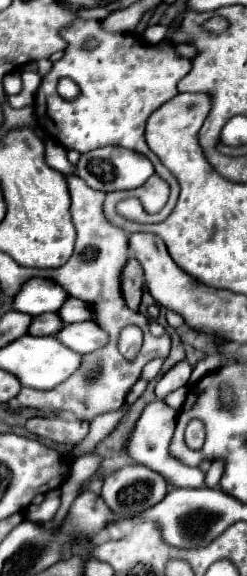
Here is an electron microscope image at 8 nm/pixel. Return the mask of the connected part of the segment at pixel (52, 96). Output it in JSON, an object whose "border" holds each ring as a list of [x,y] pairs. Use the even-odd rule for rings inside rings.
{"border":[[[76,19],[62,31],[62,35],[68,41],[68,49],[64,57],[54,63],[52,71],[42,79],[42,85],[36,93],[34,111],[38,125],[48,137],[58,139],[64,149],[86,153],[102,145],[120,145],[146,155],[154,163],[156,175],[160,175],[170,185],[170,199],[166,207],[156,215],[150,215],[146,213],[140,200],[135,198],[134,203],[120,201],[116,205],[116,211],[124,219],[136,223],[162,221],[176,205],[178,181],[146,145],[144,127],[146,119],[178,93],[176,85],[190,71],[190,59],[178,57],[172,45],[144,45],[136,35],[106,33],[100,29],[98,21]],[[88,39],[98,39],[98,45],[94,49],[86,49],[84,43]],[[56,75],[66,75],[68,79],[72,79],[80,87],[80,95],[72,101],[62,99],[56,91]]]}

